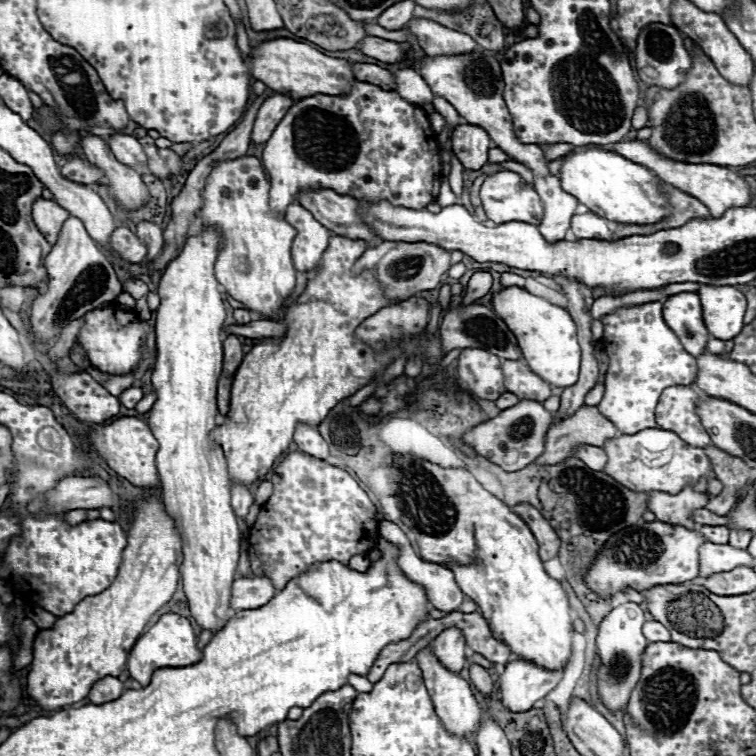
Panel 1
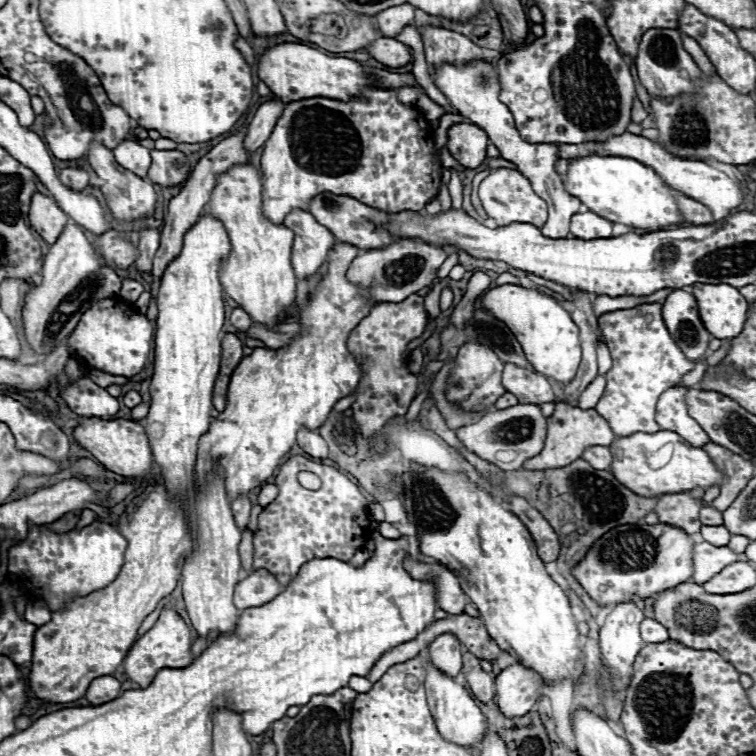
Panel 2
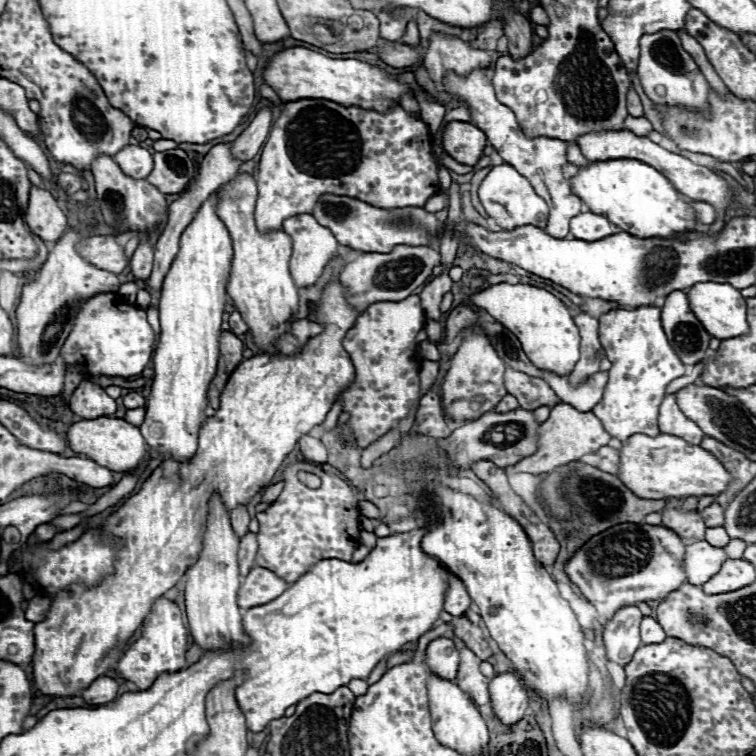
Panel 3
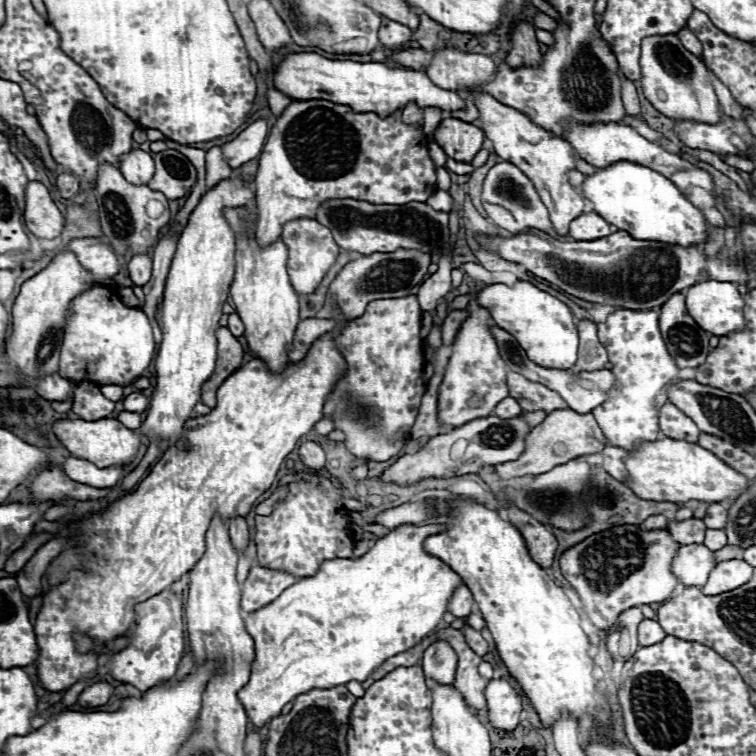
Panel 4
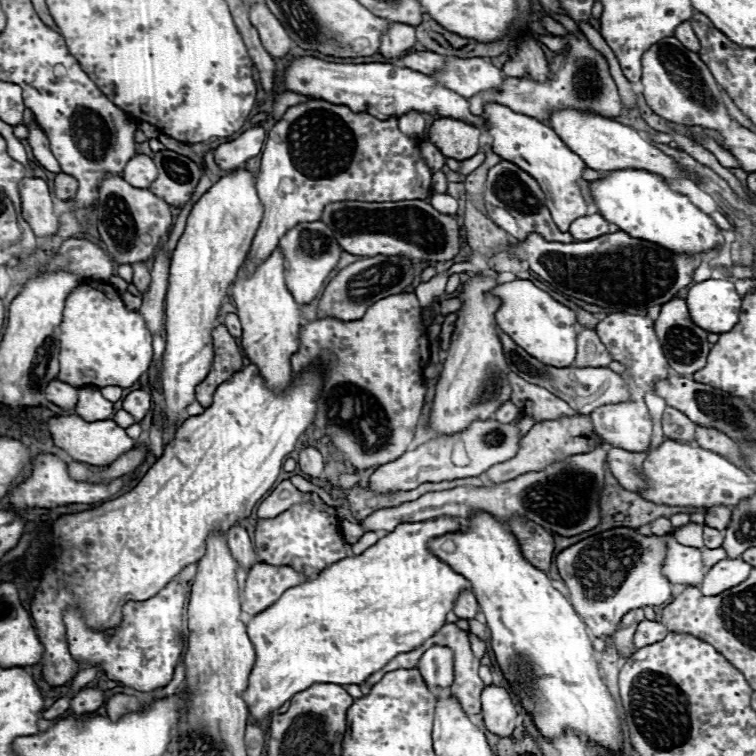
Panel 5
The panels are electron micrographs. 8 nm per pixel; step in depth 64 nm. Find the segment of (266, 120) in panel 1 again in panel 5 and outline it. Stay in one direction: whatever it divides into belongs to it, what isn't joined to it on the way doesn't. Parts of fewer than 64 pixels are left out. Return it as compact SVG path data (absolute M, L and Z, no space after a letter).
M254 126L246 132L242 132L236 140L220 144L216 148L216 162L222 170L236 170L240 166L244 166L244 162L248 162L250 158L258 156L264 144L266 132L262 126Z

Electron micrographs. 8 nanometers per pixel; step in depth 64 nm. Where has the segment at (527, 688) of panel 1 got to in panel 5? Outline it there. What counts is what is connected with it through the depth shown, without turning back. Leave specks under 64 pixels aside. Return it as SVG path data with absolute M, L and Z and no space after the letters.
M490 684L482 690L482 716L490 732L502 738L512 734L518 710L508 688Z

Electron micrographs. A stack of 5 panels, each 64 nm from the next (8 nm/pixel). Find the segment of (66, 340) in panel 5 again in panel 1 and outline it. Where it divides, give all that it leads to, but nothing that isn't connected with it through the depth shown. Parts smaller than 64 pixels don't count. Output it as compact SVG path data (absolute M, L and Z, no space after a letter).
M102 304L100 308L88 312L86 324L78 334L78 342L88 352L88 360L102 372L122 374L132 372L140 362L140 346L146 342L148 336L148 322L140 320L136 312L124 312L116 304Z

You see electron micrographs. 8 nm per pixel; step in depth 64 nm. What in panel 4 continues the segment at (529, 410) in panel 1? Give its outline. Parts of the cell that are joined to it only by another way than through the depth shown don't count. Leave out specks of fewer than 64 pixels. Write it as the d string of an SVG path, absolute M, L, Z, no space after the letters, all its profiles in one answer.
M518 414L510 420L502 420L498 416L486 416L464 426L454 428L448 434L440 434L430 438L430 442L416 454L404 454L380 476L386 482L396 484L414 484L422 478L452 478L462 474L476 474L484 464L496 466L510 460L516 460L526 450L526 436L530 434L530 424L524 414Z

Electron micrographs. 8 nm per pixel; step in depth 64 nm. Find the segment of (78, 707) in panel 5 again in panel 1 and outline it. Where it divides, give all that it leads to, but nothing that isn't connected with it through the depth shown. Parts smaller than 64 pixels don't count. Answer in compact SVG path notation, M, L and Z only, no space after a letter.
M106 676L106 678L98 680L98 682L92 686L88 698L90 698L92 704L104 704L104 702L116 700L122 692L124 692L122 682L120 682L118 678L114 678L114 676Z

